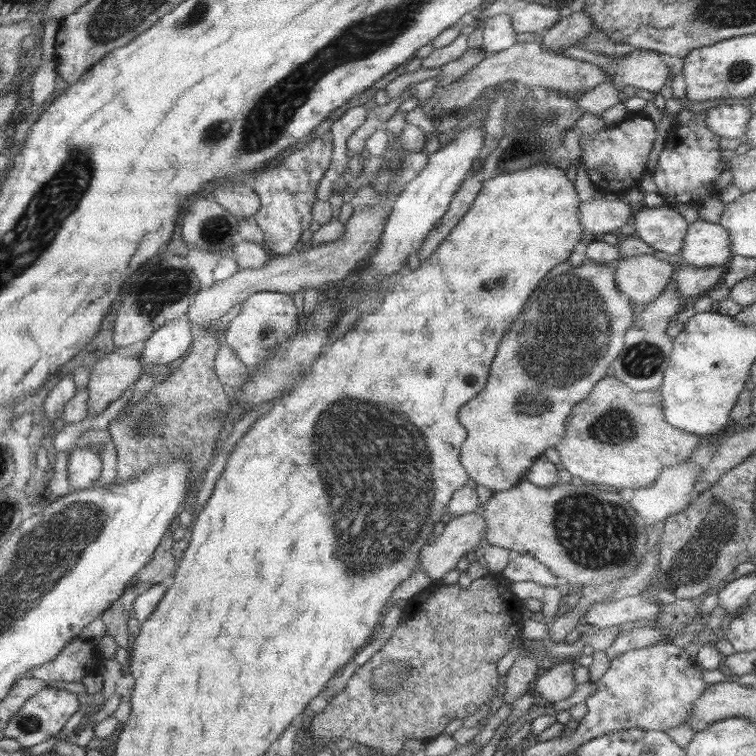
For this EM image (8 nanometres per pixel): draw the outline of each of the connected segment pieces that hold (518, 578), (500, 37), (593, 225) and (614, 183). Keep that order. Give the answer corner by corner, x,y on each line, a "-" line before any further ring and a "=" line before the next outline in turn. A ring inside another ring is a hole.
528,553
520,554
509,561
500,574
511,583
531,581
541,586
558,586
558,577
=
508,14
490,16
486,20
481,49
485,50
487,54
506,50
516,43
516,33
512,28
512,22
=
605,198
580,200
578,207
579,224
583,232
592,235
606,235
616,232
626,225
627,218
632,217
630,203
621,199
607,200
=
643,115
641,118
625,118
622,122
605,127
598,134
582,134
577,131
580,142
581,158
588,170
588,176
593,186
603,193
623,194
629,189
639,187
644,171
647,170
649,154
653,150
653,142
656,138
656,126
651,119

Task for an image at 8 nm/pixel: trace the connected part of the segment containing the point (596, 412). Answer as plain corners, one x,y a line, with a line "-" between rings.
610,376
600,379
584,402
572,407
566,435
555,449
564,468
585,483
634,490
652,485
662,468
690,459
695,448
707,441
677,429
664,418
660,389
632,390
624,381

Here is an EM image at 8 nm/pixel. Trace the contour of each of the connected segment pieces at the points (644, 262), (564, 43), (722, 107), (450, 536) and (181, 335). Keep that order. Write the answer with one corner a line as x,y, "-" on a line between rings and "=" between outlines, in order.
651,254
618,259
615,280
618,290
633,303
648,304
668,286
673,266
=
582,8
566,17
560,17
548,29
545,36
542,36
542,49
563,54
564,47
582,46
592,29
592,19
=
721,101
714,108
707,109
701,117
705,120
706,127
719,138
743,139
751,118
748,105
742,102
=
476,512
462,516
454,515
445,526
444,532
436,537
434,542
426,543
420,551
418,570
425,571
426,577
432,582
441,580
446,573
455,570
457,562
462,557
472,556
478,543
485,542
486,518
=
187,316
166,322
145,341
140,351
143,365
169,364
183,356
194,339
195,329

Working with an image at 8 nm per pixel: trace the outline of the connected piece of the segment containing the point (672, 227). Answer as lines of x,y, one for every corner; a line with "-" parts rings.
672,205
645,206
633,217
635,238
646,242
655,251
680,254
688,224

